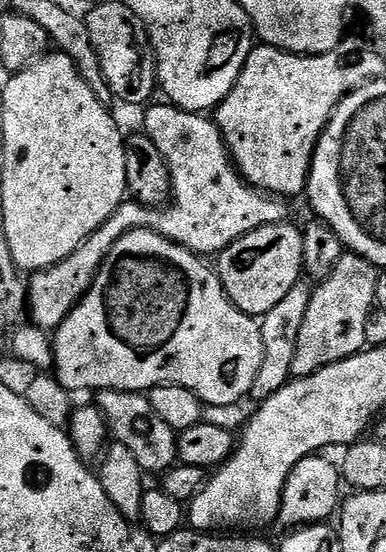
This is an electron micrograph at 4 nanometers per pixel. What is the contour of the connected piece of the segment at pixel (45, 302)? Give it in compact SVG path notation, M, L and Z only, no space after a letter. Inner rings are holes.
M167 102L155 104L153 103L147 109L149 112L144 116L142 132L143 135L152 139L154 146L158 146L158 150L162 150L162 158L166 158L168 169L172 171L170 202L159 208L146 208L143 204L135 202L120 204L118 210L114 210L114 214L110 214L110 218L106 218L106 222L102 222L102 226L98 226L98 230L94 230L94 234L90 234L90 238L86 238L86 242L82 242L82 246L78 246L78 250L74 250L74 254L62 258L62 262L46 268L42 272L31 273L26 284L26 312L30 320L32 316L31 323L35 327L45 330L60 328L62 322L66 322L66 318L90 290L90 286L94 282L102 262L106 262L114 242L118 242L118 238L122 238L134 230L148 228L151 232L157 232L159 236L165 236L167 240L172 240L175 244L181 244L183 248L188 248L201 257L208 258L211 252L213 254L223 252L239 236L244 236L247 232L253 232L262 226L282 224L289 219L288 208L284 205L287 203L283 199L265 194L259 188L251 187L248 181L236 171L236 165L233 164L228 148L224 145L224 139L215 119L198 112L187 112Z

